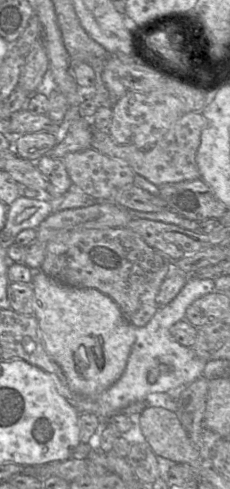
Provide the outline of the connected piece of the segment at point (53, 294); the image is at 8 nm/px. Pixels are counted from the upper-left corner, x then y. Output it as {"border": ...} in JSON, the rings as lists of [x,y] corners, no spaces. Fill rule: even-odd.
{"border":[[[34,272],[34,313],[46,352],[61,367],[69,388],[86,397],[97,396],[107,390],[123,374],[136,339],[136,327],[123,314],[118,304],[106,294],[93,288],[66,285],[45,274]]]}

